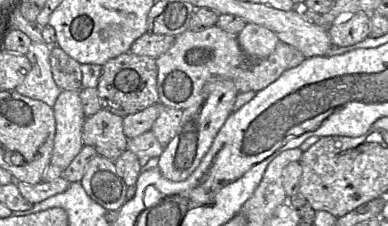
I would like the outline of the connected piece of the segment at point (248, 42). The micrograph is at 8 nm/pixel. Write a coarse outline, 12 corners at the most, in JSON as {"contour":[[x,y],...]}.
{"contour":[[247,23],[237,35],[251,58],[269,56],[280,42],[274,32]]}

